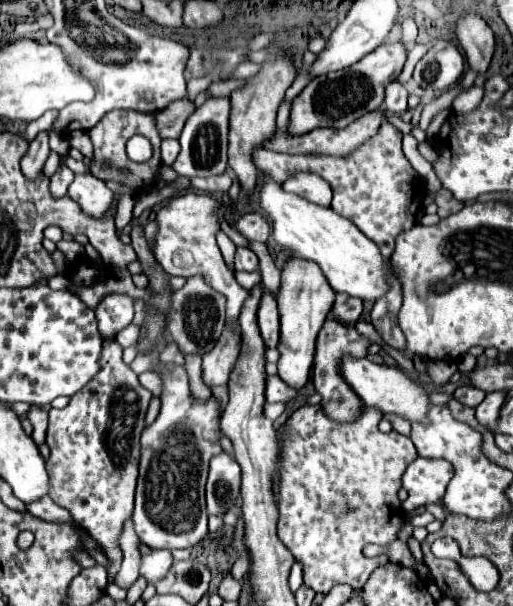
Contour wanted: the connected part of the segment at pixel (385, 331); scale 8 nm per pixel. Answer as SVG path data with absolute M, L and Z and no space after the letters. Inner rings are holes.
M390 279L390 291L374 303L372 309L372 325L380 333L380 337L394 349L406 349L406 339L398 327L398 311L402 305L402 289L396 279Z

